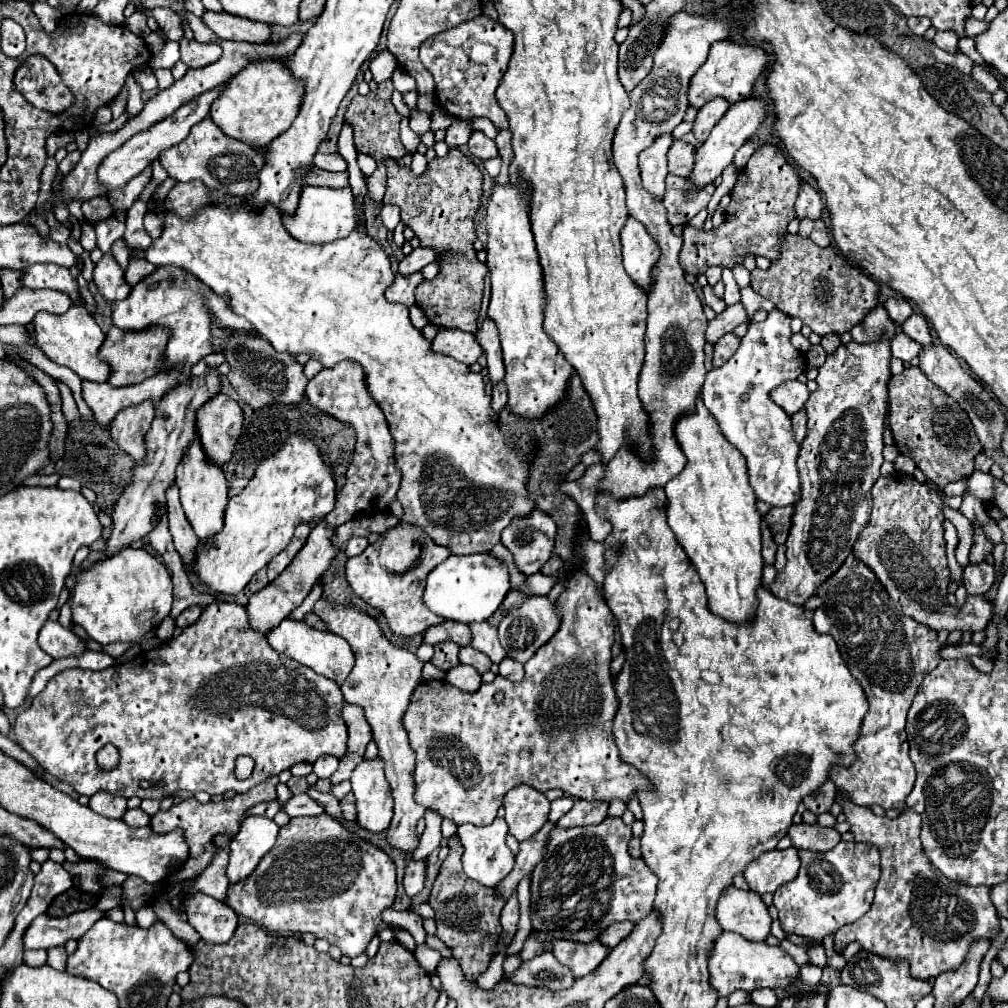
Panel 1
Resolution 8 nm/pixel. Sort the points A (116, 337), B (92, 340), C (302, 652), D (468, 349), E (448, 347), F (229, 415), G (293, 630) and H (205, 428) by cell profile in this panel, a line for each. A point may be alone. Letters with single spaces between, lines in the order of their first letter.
A
B
C G
D E
F H

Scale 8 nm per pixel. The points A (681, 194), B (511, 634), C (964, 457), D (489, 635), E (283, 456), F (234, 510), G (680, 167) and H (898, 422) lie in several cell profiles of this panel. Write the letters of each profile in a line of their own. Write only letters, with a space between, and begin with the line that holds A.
A
B
C H
D
E F
G

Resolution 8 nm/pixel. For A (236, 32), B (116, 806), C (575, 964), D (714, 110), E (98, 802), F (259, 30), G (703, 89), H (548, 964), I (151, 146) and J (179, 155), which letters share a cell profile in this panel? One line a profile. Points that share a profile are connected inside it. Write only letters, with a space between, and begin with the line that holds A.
A F
B E
C
D
G
H
I
J

